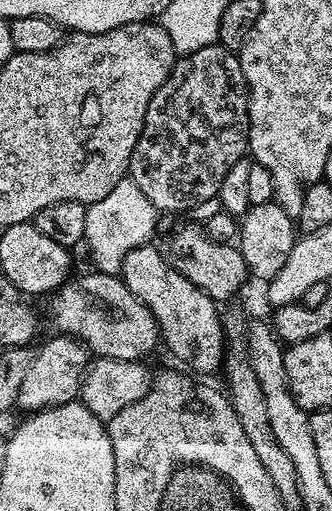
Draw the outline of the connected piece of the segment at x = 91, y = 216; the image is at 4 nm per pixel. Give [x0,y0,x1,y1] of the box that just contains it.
[86,178,156,275]

